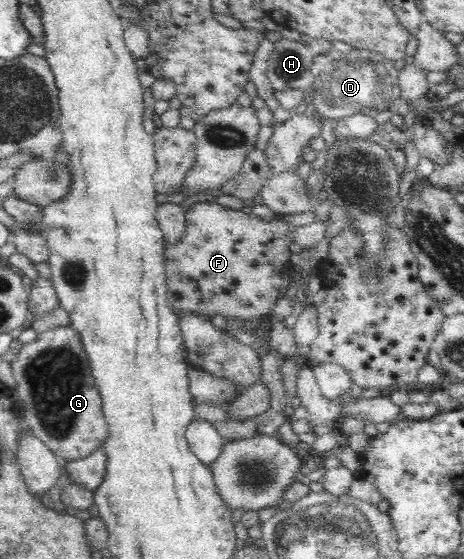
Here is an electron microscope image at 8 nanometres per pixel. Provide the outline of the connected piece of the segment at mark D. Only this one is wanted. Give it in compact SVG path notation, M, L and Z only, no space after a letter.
M355 48L349 53L331 49L327 54L314 56L314 83L312 88L305 89L304 100L310 91L311 100L307 101L308 104L314 105L319 114L327 119L344 119L359 112L374 118L377 113L388 110L391 102L400 98L399 75L405 66L404 62L393 61L380 52L365 48Z

